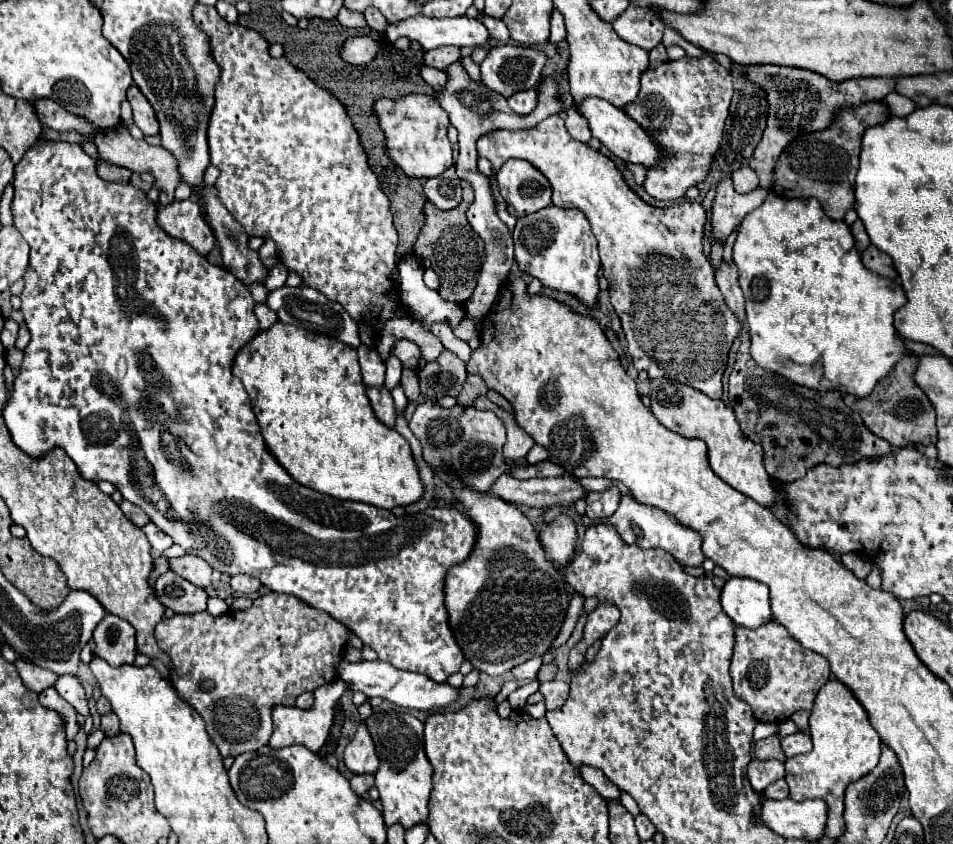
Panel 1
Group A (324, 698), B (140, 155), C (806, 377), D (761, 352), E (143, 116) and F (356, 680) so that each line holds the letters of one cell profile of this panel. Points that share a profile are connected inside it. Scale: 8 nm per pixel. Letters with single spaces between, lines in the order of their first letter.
A
B
C D
E
F

